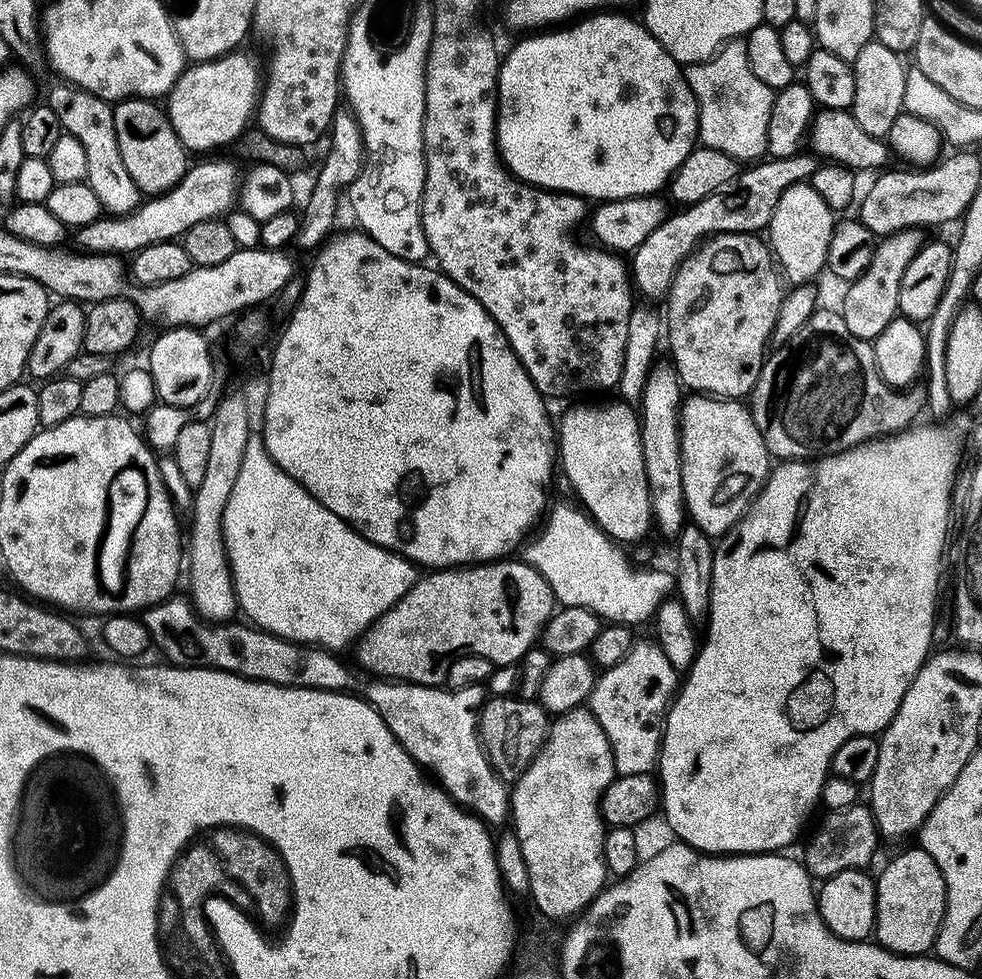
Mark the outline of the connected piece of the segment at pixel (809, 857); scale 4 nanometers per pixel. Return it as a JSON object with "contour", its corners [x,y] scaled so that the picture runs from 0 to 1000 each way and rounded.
{"contour":[[[873,823],[856,829],[843,829],[840,835],[823,862],[823,871],[817,874],[824,892],[832,900],[842,901],[858,890],[883,888],[883,883],[891,876],[892,869],[898,863],[898,855],[887,824]]]}

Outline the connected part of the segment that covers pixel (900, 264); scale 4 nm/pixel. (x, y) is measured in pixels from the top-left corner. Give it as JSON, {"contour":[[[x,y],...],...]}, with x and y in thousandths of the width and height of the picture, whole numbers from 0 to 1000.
{"contour":[[[929,233],[899,242],[891,250],[889,266],[880,281],[863,291],[864,299],[859,302],[857,322],[870,345],[891,349],[898,337],[902,337],[902,333],[906,333],[906,329],[910,329],[916,323],[919,284],[923,284],[927,268],[931,268],[931,264],[935,264],[935,259],[940,255],[943,248],[941,241],[940,236]]]}

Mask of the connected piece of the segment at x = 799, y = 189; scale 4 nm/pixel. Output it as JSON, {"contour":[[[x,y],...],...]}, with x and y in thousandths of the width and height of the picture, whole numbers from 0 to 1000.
{"contour":[[[826,187],[811,188],[796,198],[796,206],[792,206],[792,215],[788,215],[784,253],[792,267],[793,277],[800,283],[801,289],[803,286],[803,291],[826,290],[835,277],[842,275],[846,244],[852,228],[852,218],[838,205]]]}

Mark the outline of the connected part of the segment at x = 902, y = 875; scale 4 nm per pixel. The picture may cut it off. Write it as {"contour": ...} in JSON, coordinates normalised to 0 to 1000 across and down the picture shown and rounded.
{"contour":[[[930,864],[926,870],[910,875],[891,902],[891,963],[915,977],[946,975],[952,969],[965,928],[963,897],[959,897],[955,880],[951,880],[941,866]]]}

